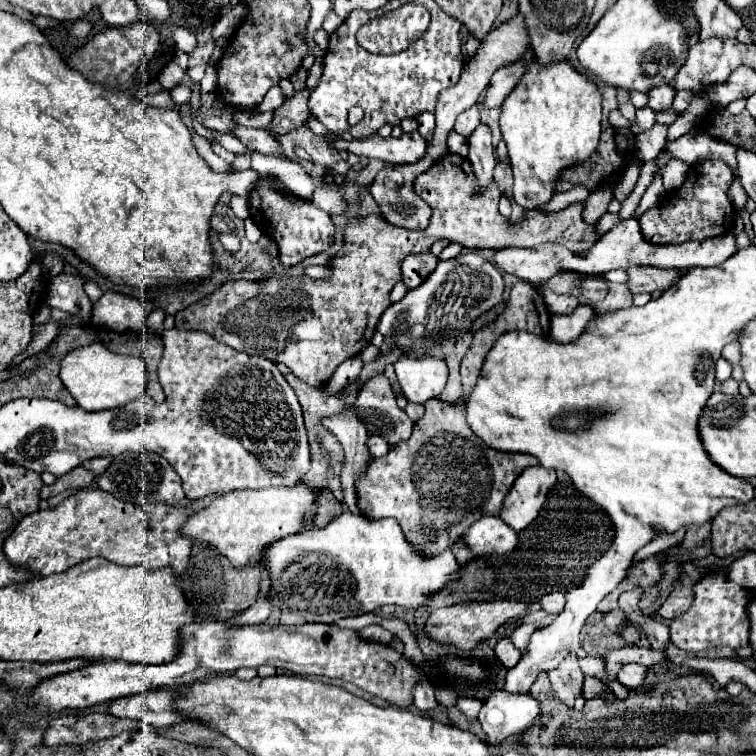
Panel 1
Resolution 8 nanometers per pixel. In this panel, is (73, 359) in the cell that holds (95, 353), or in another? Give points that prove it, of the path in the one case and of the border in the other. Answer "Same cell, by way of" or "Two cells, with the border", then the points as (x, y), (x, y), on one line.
Same cell, by way of (86, 359)

